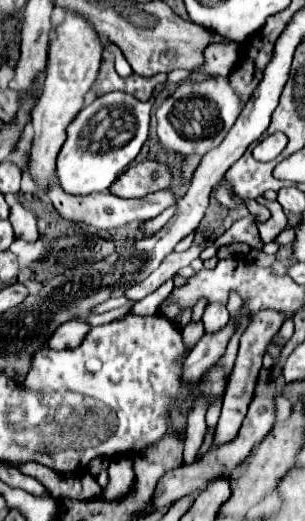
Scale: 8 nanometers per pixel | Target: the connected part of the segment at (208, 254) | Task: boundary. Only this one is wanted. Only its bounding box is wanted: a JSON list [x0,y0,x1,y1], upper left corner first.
[201,216,261,260]

